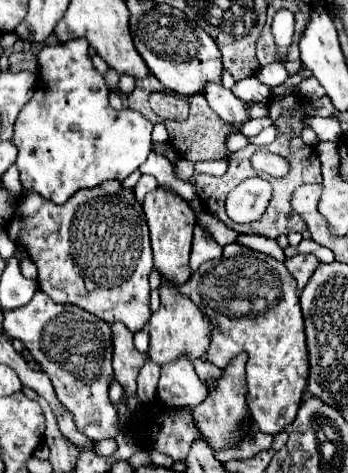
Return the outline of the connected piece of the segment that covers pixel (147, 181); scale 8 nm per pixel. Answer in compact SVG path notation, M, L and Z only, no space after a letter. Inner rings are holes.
M142 176L140 182L136 184L136 198L142 202L144 196L146 196L150 190L154 190L156 186L158 186L158 182L156 182L154 176Z

